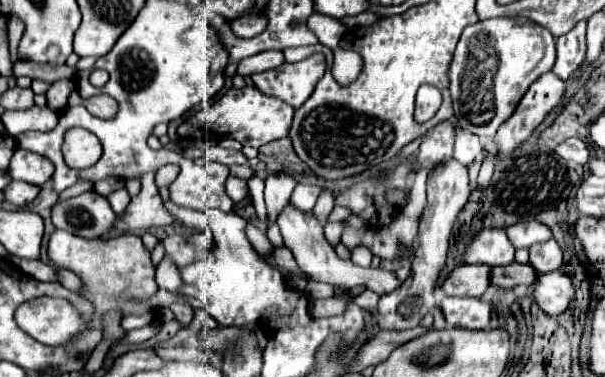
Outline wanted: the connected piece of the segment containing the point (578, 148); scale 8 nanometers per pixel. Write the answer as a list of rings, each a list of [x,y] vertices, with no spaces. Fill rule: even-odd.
[[[570,137],[568,141],[562,141],[556,149],[554,149],[562,159],[568,159],[568,161],[574,161],[578,165],[584,165],[588,161],[588,149],[584,145],[584,141],[576,139],[576,137]]]

